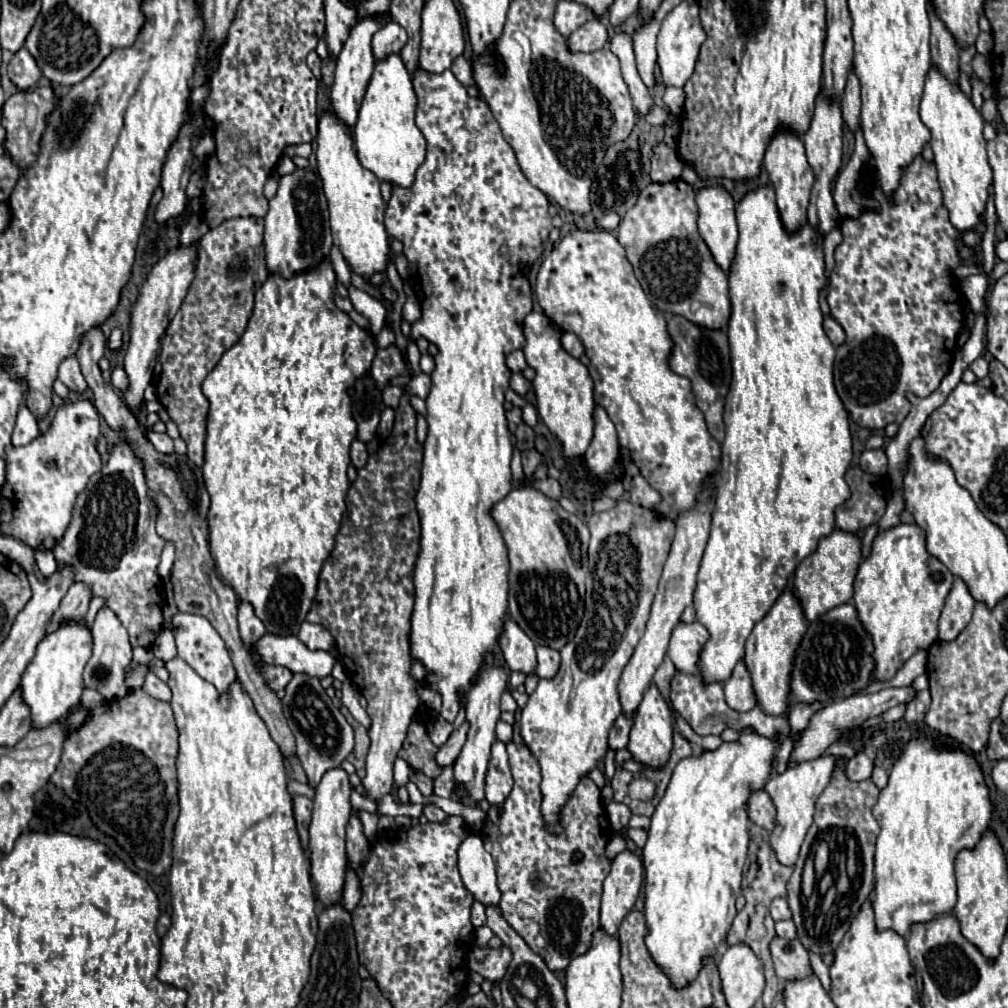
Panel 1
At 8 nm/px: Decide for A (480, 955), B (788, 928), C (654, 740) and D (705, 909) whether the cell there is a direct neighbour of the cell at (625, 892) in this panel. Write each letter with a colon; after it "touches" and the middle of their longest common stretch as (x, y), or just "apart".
A: apart
B: apart
C: apart
D: touches (643, 868)

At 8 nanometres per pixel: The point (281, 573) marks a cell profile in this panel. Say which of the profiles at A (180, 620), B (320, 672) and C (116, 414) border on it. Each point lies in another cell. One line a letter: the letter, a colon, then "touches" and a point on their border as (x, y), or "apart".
A: apart
B: touches (281, 635)
C: touches (208, 542)

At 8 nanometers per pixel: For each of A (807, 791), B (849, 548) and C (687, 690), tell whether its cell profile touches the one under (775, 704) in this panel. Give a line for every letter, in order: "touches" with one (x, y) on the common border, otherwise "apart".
A: apart
B: touches (799, 604)
C: touches (769, 715)

